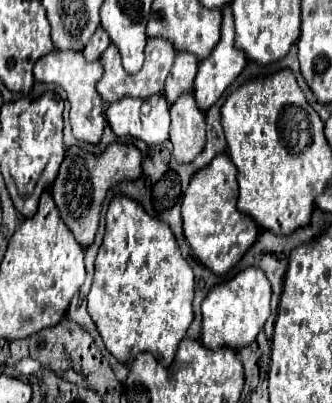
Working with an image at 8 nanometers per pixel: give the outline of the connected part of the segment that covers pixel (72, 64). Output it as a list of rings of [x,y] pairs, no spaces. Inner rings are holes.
[[[53,50],[47,56],[43,56],[37,64],[35,64],[35,80],[37,82],[51,82],[51,84],[59,84],[65,92],[67,92],[67,100],[71,104],[69,110],[69,120],[71,120],[71,128],[73,128],[73,136],[81,142],[89,142],[89,144],[99,144],[101,142],[101,134],[105,128],[105,104],[101,102],[101,96],[97,94],[97,82],[101,78],[101,62],[87,62],[85,56],[81,52],[61,52],[61,50]]]

